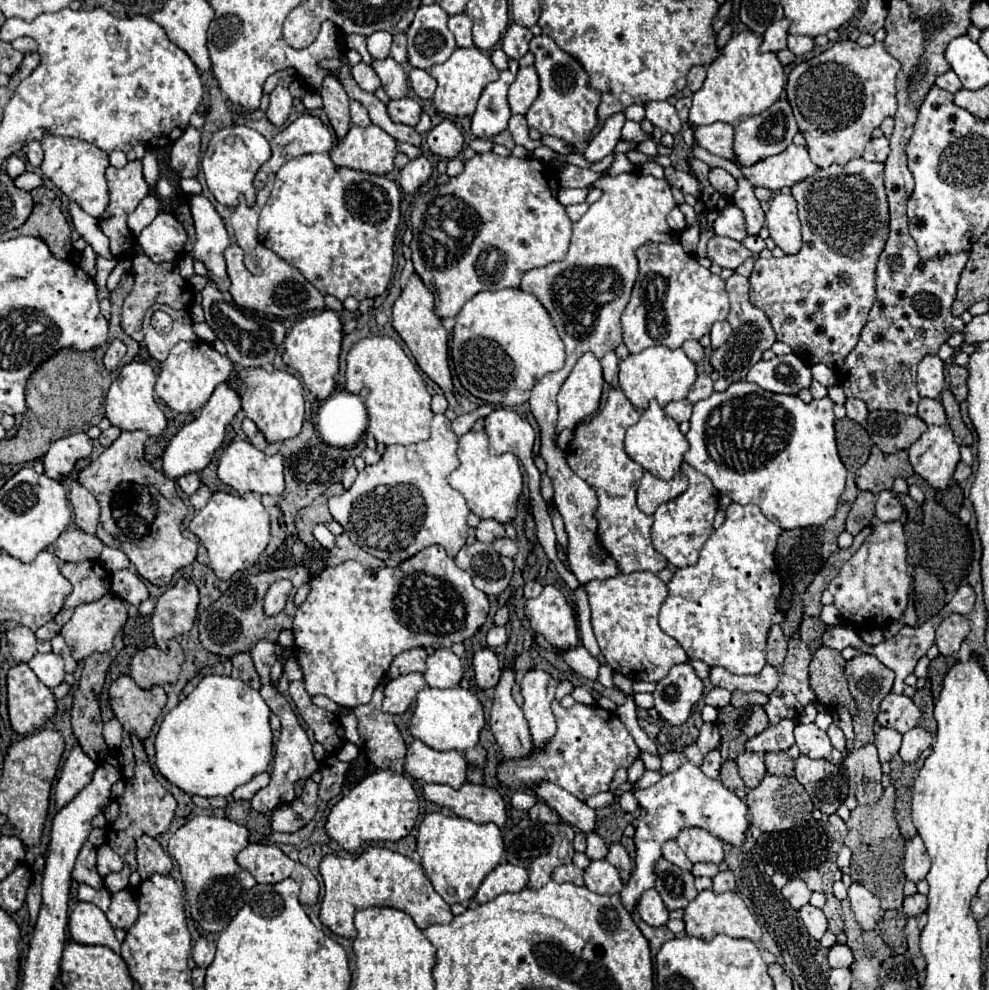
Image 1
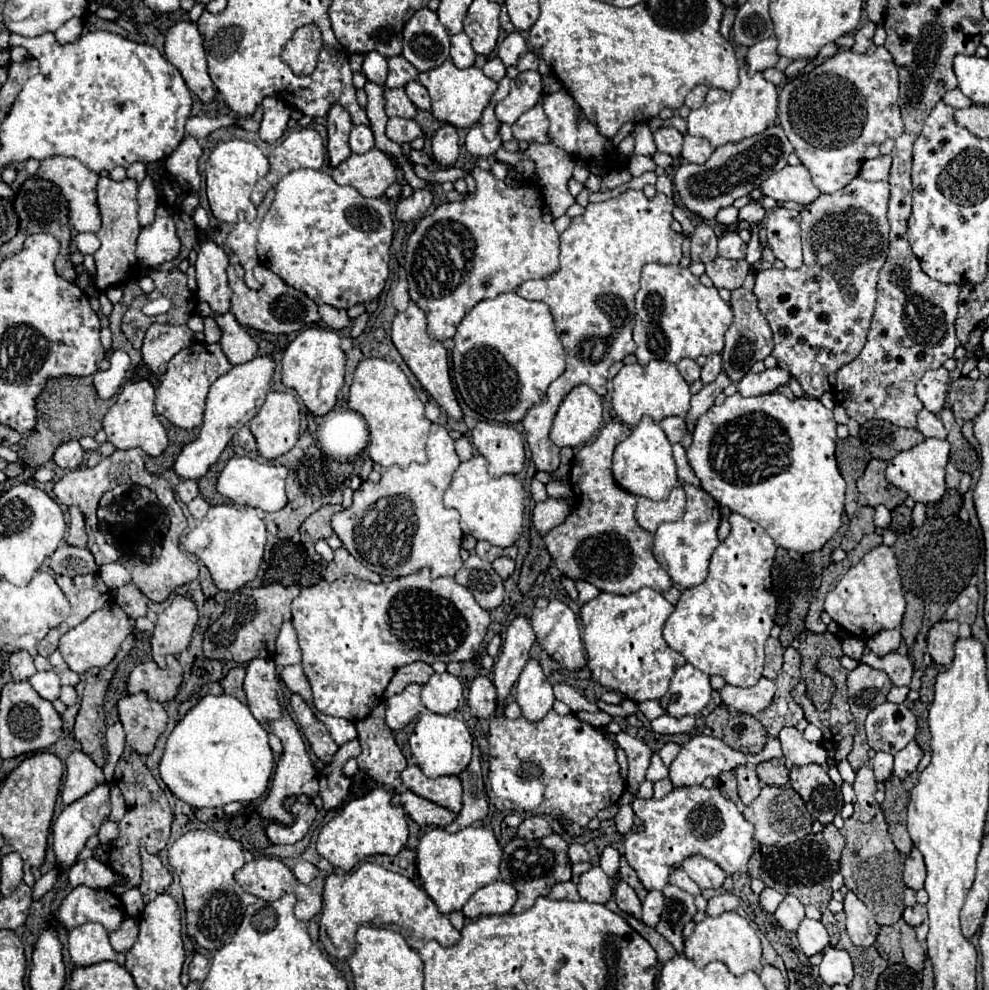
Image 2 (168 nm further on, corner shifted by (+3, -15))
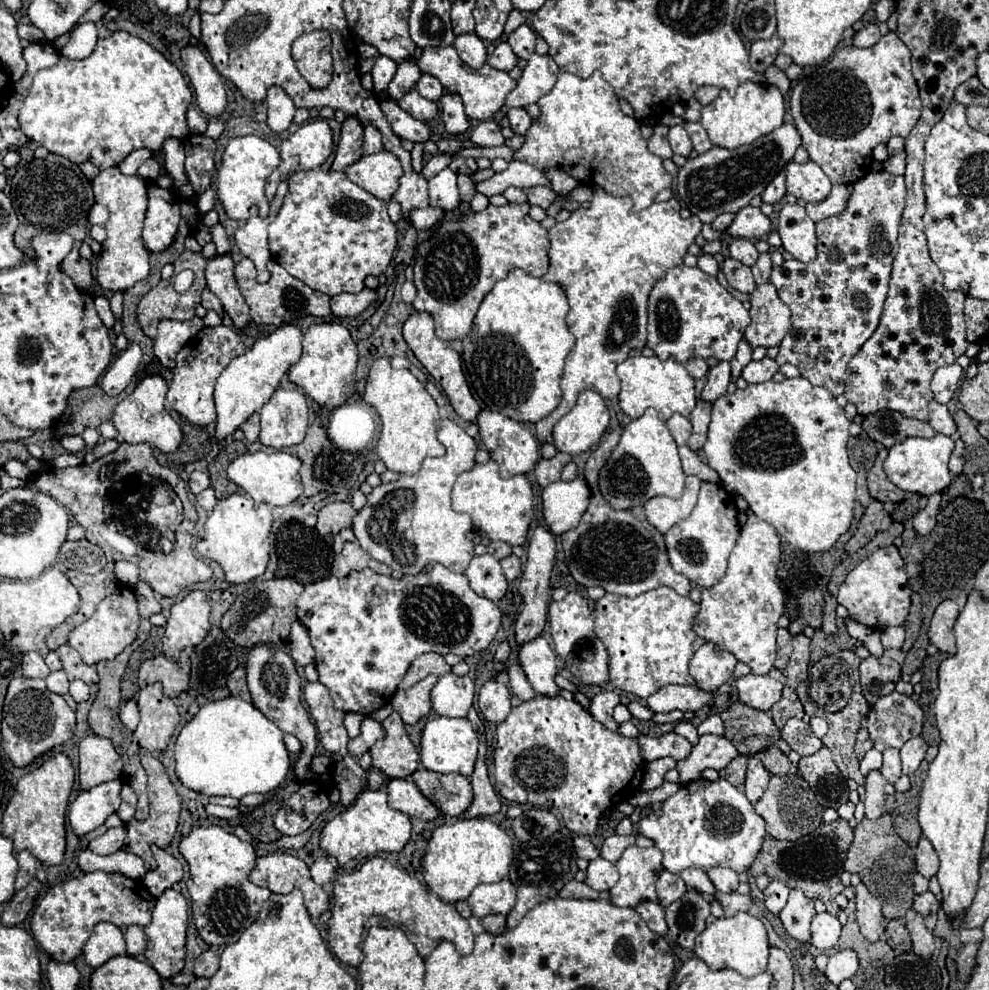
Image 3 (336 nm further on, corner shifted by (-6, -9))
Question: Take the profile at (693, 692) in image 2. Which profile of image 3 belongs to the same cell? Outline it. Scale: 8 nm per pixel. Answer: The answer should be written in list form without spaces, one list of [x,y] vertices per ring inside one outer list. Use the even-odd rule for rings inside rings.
[[[705,642],[693,656],[689,670],[703,690],[717,690],[733,676],[737,658],[727,650],[717,650],[713,642]]]

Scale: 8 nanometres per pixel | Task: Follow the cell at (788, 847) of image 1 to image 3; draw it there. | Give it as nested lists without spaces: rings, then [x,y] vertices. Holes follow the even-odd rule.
[[[837,818],[831,824],[821,824],[815,832],[803,836],[801,840],[795,842],[777,842],[775,838],[767,836],[763,842],[761,852],[757,854],[755,862],[749,868],[751,876],[769,876],[771,880],[781,880],[789,888],[801,890],[807,898],[819,898],[825,902],[829,914],[839,914],[839,906],[835,902],[835,896],[843,892],[841,884],[841,872],[843,872],[843,862],[847,858],[847,850],[853,842],[853,828],[849,826],[847,820]]]

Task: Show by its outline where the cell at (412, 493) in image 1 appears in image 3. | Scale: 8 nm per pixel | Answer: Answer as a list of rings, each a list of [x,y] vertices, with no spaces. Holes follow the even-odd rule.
[[[443,420],[437,436],[447,448],[447,454],[425,458],[421,470],[413,476],[403,474],[391,484],[373,488],[365,508],[353,520],[359,546],[371,558],[403,574],[419,574],[431,562],[439,562],[451,572],[465,572],[475,556],[471,518],[451,508],[451,488],[459,474],[475,466],[477,442],[453,420]]]

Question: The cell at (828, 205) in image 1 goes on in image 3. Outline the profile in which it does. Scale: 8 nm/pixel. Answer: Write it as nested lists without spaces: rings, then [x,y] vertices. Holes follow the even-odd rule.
[[[869,172],[867,176],[863,176],[861,180],[857,180],[853,184],[853,194],[849,198],[849,204],[847,204],[847,210],[837,214],[837,216],[831,216],[831,218],[825,218],[821,222],[817,222],[817,258],[813,262],[805,263],[795,260],[785,260],[779,268],[773,268],[771,272],[771,282],[775,284],[777,292],[779,292],[779,298],[791,308],[791,314],[793,314],[793,326],[791,330],[785,334],[783,342],[779,344],[779,354],[775,358],[777,364],[793,364],[801,370],[801,376],[807,378],[813,386],[823,386],[827,388],[833,396],[835,396],[835,402],[839,394],[843,394],[843,388],[845,388],[845,380],[847,380],[847,362],[859,352],[859,348],[867,342],[867,338],[875,332],[875,328],[879,326],[879,318],[881,318],[881,310],[883,310],[883,302],[887,298],[887,284],[889,284],[889,276],[891,276],[891,262],[897,254],[897,230],[899,230],[899,220],[901,220],[901,214],[903,214],[903,208],[905,208],[905,180],[903,176],[893,176],[893,174],[887,174],[887,172]]]

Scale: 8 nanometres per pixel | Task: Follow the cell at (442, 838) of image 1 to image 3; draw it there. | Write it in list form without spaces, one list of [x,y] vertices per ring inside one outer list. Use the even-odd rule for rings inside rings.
[[[489,818],[455,820],[433,830],[423,856],[423,878],[427,886],[445,902],[469,898],[473,888],[483,882],[499,882],[509,874],[513,860],[513,840]]]

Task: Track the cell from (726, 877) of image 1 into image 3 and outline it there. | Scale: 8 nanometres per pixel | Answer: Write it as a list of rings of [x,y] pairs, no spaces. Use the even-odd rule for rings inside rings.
[[[717,892],[715,896],[719,898],[719,902],[721,902],[723,910],[725,910],[725,916],[733,916],[733,914],[737,914],[741,910],[749,910],[749,904],[751,904],[751,898],[739,894],[739,892],[731,892],[731,894]]]

